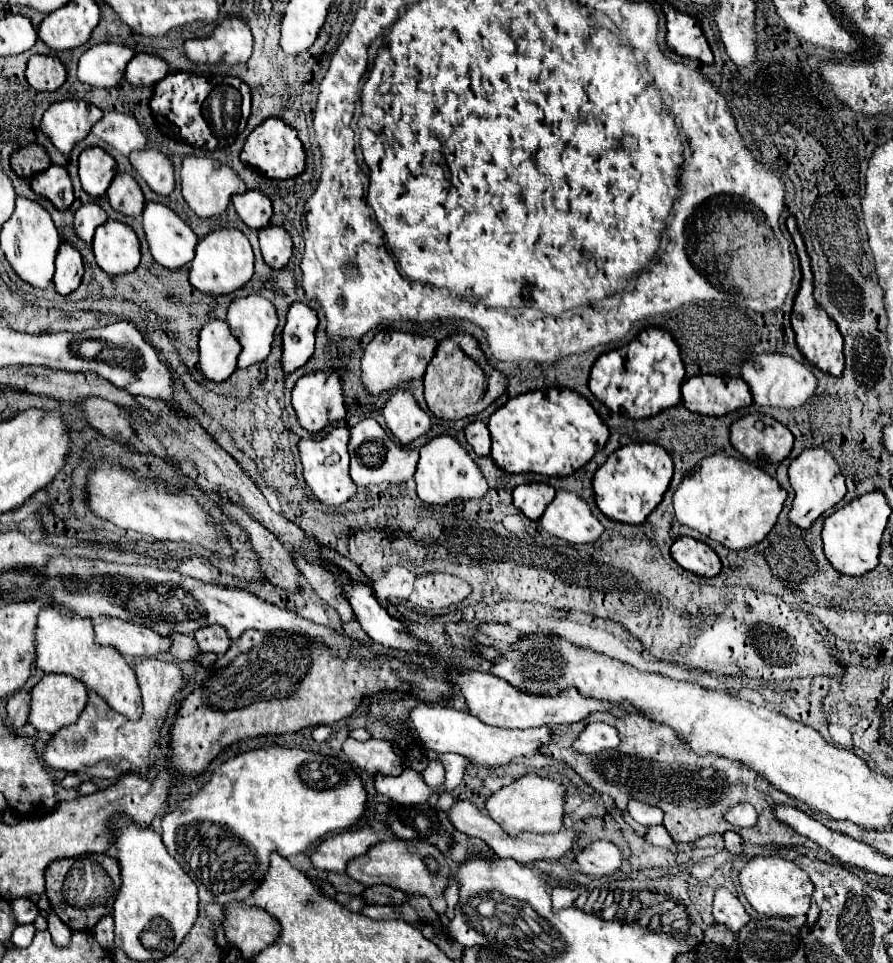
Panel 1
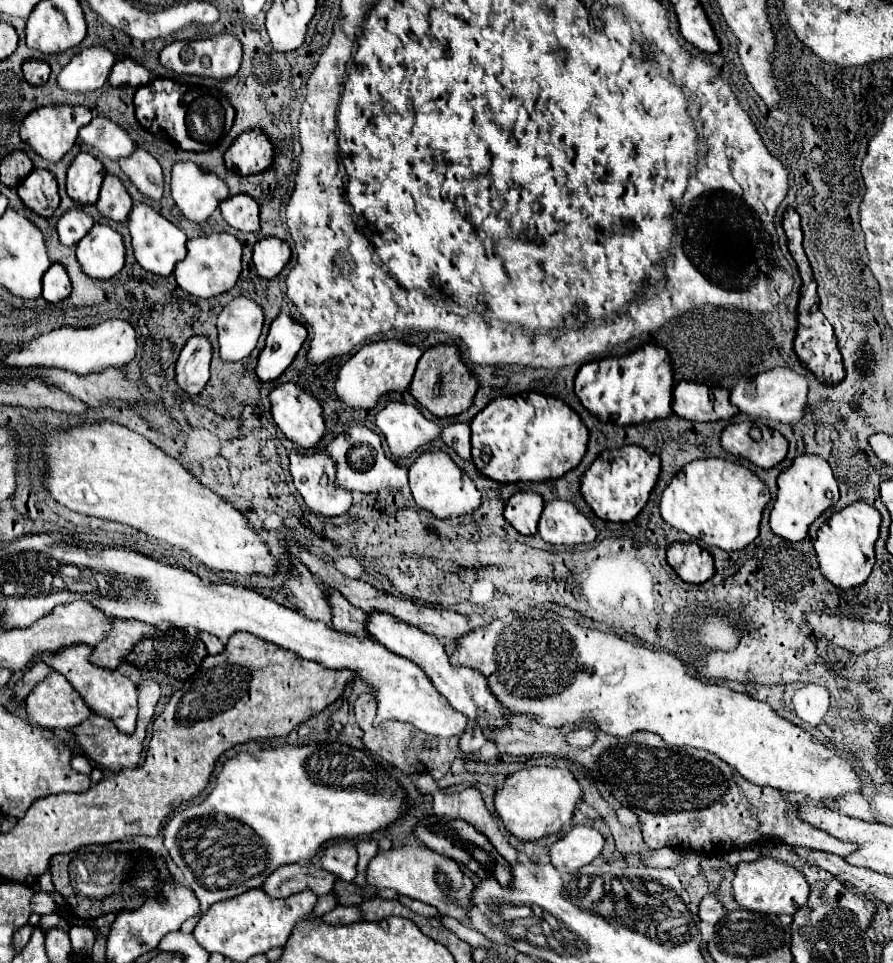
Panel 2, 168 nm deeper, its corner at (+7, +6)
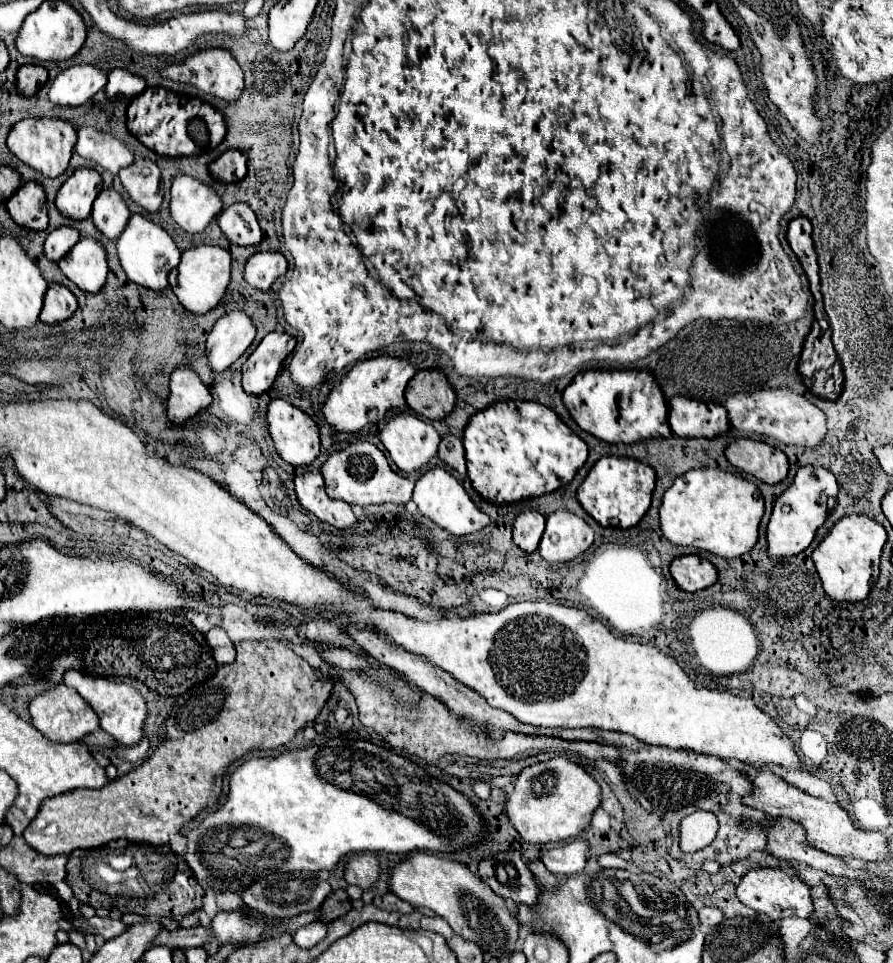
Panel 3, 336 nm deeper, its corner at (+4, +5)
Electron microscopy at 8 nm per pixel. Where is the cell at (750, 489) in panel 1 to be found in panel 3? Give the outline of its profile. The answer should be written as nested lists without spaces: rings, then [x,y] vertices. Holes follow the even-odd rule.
[[[699,468],[681,474],[665,492],[659,508],[661,532],[671,544],[693,546],[727,560],[743,556],[755,546],[761,516],[763,496],[757,486],[719,468]]]

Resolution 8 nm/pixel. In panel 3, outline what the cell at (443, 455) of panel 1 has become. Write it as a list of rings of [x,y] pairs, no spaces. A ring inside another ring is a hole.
[[[433,468],[427,474],[423,474],[413,490],[413,502],[417,504],[419,512],[427,518],[431,518],[435,524],[451,532],[453,536],[469,536],[479,530],[483,530],[489,524],[489,516],[483,514],[467,496],[463,486],[443,468]]]

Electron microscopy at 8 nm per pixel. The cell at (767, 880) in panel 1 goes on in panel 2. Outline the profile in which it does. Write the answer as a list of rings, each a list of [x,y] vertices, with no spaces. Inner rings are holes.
[[[764,857],[750,863],[738,863],[736,865],[736,877],[732,881],[734,887],[734,899],[742,909],[748,911],[760,911],[760,913],[774,913],[774,915],[794,915],[798,907],[802,907],[808,901],[808,883],[806,877],[798,873],[798,869],[790,867],[788,863]]]

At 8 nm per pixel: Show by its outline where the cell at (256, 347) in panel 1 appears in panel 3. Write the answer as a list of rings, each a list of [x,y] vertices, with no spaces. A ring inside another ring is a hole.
[[[241,310],[221,316],[207,336],[205,354],[213,372],[227,370],[253,342],[255,326]]]

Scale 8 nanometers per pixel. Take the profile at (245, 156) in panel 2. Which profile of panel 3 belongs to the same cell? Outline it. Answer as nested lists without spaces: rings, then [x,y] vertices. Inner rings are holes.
[[[227,150],[209,164],[209,174],[219,182],[239,182],[247,174],[247,156],[239,150]]]

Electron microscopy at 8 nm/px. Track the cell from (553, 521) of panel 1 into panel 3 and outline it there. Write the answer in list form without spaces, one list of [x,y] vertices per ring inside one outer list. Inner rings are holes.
[[[557,510],[547,518],[547,528],[539,544],[539,554],[549,564],[571,562],[591,544],[591,526],[583,518],[567,510]]]

